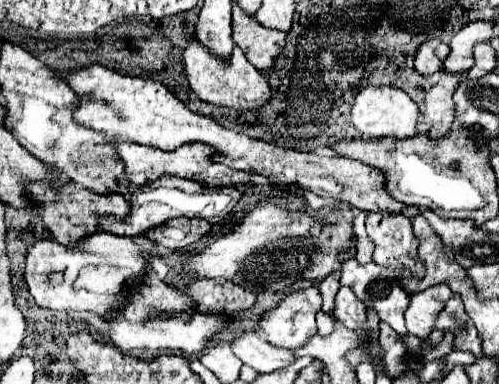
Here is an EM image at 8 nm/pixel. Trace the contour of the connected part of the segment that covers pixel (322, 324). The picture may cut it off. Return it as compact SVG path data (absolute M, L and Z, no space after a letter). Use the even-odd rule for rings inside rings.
M320 310L316 314L316 323L318 327L318 334L325 336L334 330L336 319Z

